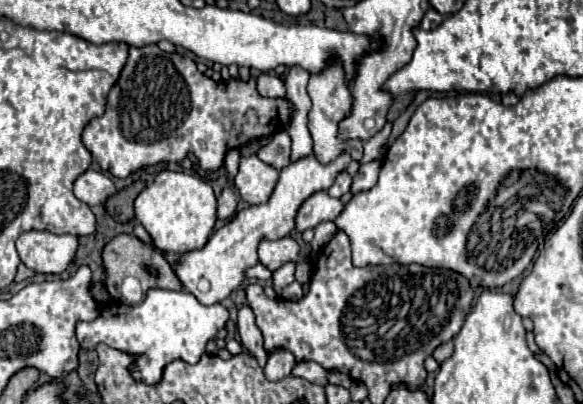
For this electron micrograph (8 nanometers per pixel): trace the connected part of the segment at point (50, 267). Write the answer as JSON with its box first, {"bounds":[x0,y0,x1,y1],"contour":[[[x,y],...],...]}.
{"bounds":[16,232,78,274],"contour":[[[24,232],[16,240],[20,260],[40,274],[62,274],[72,262],[78,238],[72,234],[52,232]]]}

